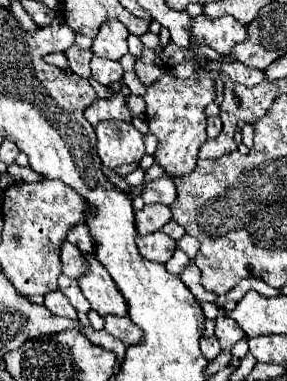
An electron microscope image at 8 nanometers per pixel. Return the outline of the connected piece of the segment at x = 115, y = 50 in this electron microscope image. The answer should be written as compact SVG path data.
M109 20L105 22L97 36L93 38L93 54L99 58L109 58L109 60L119 60L121 56L127 54L127 28L117 22L117 20Z

